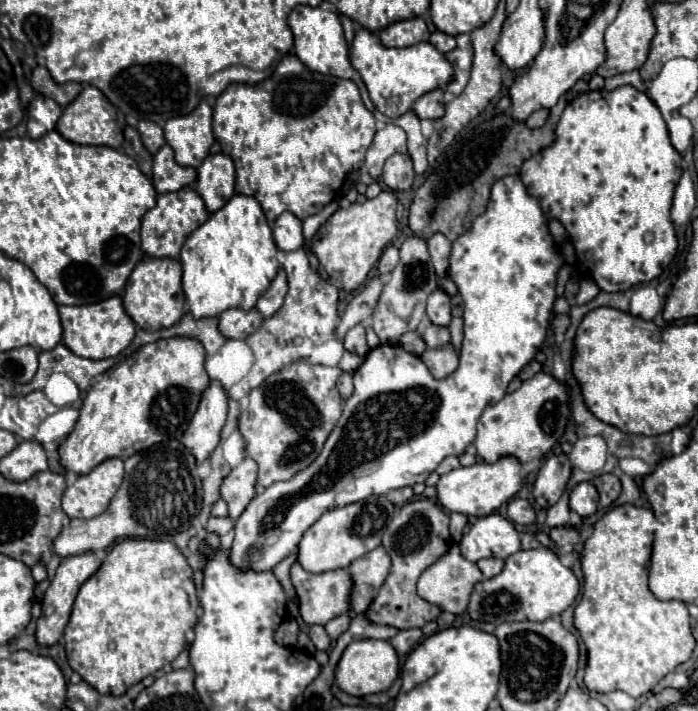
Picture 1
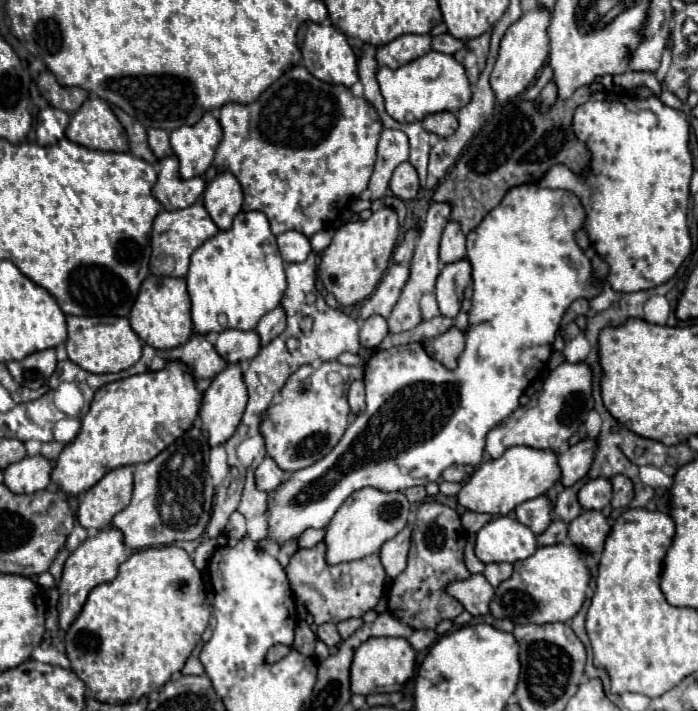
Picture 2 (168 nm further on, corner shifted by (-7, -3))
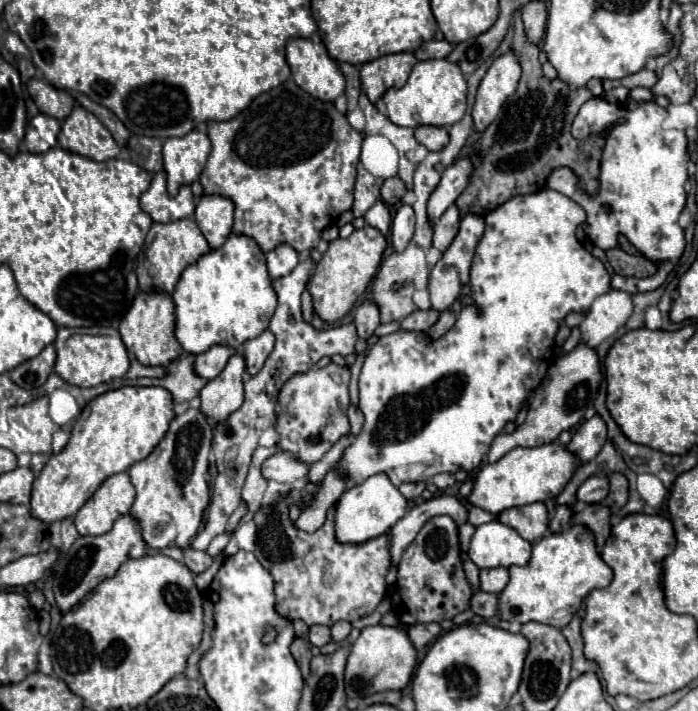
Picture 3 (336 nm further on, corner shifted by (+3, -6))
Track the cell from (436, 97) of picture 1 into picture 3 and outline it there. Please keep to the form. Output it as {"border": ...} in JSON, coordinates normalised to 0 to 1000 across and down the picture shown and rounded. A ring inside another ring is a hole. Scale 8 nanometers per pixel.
{"border":[[[596,177],[596,197],[613,211],[630,211],[642,203],[642,183],[633,177]]]}

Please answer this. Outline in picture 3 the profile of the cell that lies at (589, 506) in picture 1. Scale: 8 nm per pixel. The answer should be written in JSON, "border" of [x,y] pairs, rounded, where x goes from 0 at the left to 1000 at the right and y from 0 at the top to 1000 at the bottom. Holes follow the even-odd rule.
{"border":[[[845,669],[825,692],[825,700],[837,709],[860,709],[871,698],[871,672]]]}

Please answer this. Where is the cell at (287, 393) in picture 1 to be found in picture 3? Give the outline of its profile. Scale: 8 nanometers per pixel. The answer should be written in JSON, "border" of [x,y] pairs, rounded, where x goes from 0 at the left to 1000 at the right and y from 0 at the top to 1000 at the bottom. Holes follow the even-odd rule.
{"border":[[[470,512],[464,518],[447,518],[433,526],[421,526],[398,554],[395,608],[401,610],[398,630],[421,639],[433,653],[447,655],[476,630],[476,624],[501,608],[496,577],[501,518]]]}

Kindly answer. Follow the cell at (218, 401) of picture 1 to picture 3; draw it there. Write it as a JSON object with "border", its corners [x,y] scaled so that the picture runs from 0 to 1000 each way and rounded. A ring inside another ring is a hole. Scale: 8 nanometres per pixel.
{"border":[[[344,498],[332,501],[324,518],[287,549],[289,563],[289,582],[309,594],[324,594],[324,588],[347,571],[350,546],[347,546],[347,526],[350,526],[350,504]]]}

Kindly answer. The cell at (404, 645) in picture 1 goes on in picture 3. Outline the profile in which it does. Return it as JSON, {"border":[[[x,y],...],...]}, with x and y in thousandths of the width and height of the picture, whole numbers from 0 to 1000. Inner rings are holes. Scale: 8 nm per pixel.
{"border":[[[625,875],[607,878],[607,880],[587,880],[585,883],[587,903],[593,906],[596,914],[605,914],[607,909],[613,909],[628,892],[630,892],[630,878],[625,878]]]}

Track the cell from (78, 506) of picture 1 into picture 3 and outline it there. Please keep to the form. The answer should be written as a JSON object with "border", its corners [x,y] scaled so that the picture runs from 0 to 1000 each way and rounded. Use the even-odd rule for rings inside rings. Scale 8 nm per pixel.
{"border":[[[181,664],[152,672],[106,726],[109,745],[117,754],[152,751],[172,726],[183,723],[192,695],[192,684]]]}

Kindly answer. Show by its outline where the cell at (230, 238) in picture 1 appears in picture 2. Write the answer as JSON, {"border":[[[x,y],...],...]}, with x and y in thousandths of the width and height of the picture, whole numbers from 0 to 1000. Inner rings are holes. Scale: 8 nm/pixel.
{"border":[[[372,297],[341,300],[332,322],[315,325],[284,347],[272,364],[266,404],[275,423],[275,454],[281,468],[298,471],[324,463],[367,463],[375,443],[398,432],[410,409],[407,367],[381,302]]]}

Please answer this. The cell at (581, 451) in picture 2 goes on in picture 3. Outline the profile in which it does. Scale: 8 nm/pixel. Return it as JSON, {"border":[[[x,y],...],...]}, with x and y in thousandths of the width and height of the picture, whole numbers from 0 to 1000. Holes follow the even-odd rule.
{"border":[[[848,585],[822,608],[811,633],[819,636],[828,650],[837,653],[845,650],[860,636],[865,622],[868,622],[868,596],[860,585]]]}

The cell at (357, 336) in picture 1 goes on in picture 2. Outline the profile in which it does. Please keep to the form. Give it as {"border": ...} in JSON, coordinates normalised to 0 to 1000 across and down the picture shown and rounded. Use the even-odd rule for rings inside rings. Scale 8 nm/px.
{"border":[[[533,443],[521,451],[521,457],[516,463],[516,482],[524,491],[539,491],[553,471],[556,471],[553,449],[544,443]]]}

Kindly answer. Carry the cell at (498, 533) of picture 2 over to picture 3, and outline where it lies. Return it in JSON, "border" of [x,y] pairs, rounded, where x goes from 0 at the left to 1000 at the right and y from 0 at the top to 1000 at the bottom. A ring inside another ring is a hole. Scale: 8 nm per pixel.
{"border":[[[705,731],[682,743],[670,782],[685,799],[728,799],[754,796],[762,765],[751,759],[736,743]]]}

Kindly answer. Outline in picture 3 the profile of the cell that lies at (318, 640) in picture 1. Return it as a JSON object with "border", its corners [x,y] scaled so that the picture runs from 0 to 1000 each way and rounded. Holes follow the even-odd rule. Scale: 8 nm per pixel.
{"border":[[[447,880],[444,883],[444,903],[450,906],[450,909],[464,909],[464,906],[470,906],[476,897],[473,897],[473,883],[470,880]]]}

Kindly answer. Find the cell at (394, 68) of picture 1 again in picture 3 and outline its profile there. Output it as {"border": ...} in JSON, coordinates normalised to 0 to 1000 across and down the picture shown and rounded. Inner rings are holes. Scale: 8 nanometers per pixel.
{"border":[[[605,84],[599,87],[576,124],[556,124],[547,135],[556,166],[567,177],[596,180],[602,174],[648,177],[665,163],[668,155],[668,113],[659,93],[642,84]]]}

